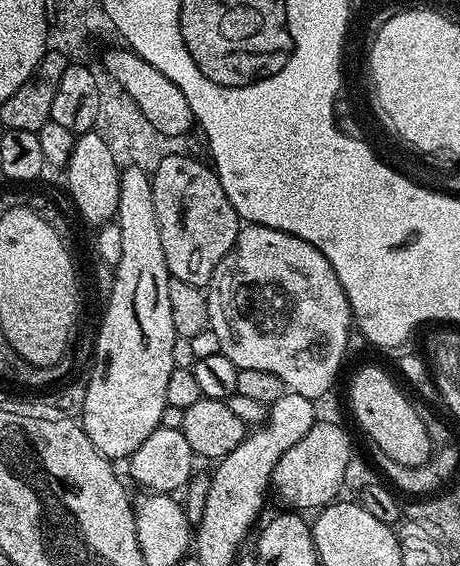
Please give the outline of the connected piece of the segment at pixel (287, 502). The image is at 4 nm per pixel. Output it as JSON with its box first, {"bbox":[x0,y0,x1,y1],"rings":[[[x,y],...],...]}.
{"bbox":[271,421,352,512],"rings":[[[315,421],[311,430],[289,447],[273,468],[271,491],[281,507],[289,511],[311,512],[334,502],[339,494],[350,464],[352,442],[347,432],[334,422]]]}

